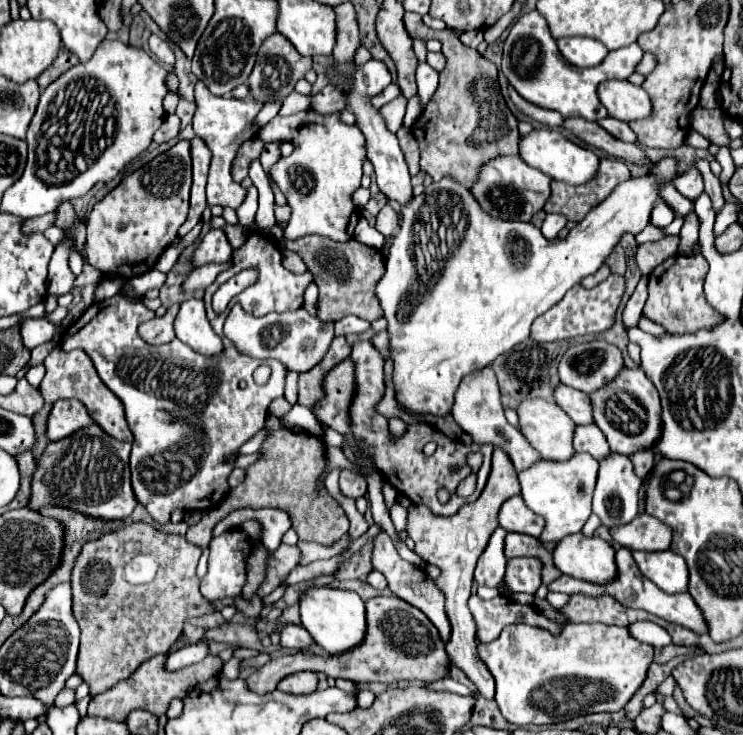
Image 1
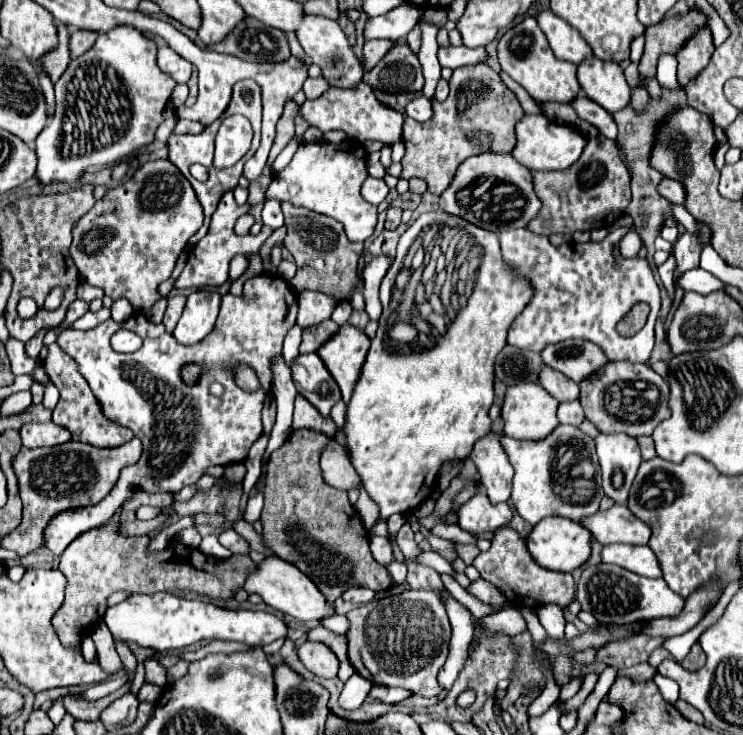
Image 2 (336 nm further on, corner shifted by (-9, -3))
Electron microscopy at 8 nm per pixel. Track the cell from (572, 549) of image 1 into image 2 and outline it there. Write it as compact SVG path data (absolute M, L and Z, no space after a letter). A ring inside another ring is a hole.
M547 517L543 521L539 521L531 535L527 537L527 547L533 555L533 559L551 571L561 571L561 573L571 573L575 569L579 569L589 557L591 557L591 533L575 521L563 519L563 517Z

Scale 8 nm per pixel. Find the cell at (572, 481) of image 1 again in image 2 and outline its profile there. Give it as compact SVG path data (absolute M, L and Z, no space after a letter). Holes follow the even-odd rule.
M559 425L543 441L517 441L511 437L501 437L501 443L511 459L515 469L511 501L515 511L533 523L539 523L545 517L565 517L571 521L583 521L597 513L603 499L601 479L599 479L599 461L595 455L595 443L589 435L571 425Z

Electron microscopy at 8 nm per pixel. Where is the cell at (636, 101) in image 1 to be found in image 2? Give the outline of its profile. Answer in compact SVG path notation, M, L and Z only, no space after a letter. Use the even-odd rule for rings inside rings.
M589 57L579 65L577 79L583 93L609 113L621 111L631 101L631 87L617 63Z

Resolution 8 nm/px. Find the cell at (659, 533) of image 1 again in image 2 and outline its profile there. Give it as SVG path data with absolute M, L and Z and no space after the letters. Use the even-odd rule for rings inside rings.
M613 505L607 511L597 511L595 515L591 515L591 519L583 519L581 525L585 525L591 535L603 545L647 545L651 539L651 529L647 527L647 523L635 519L635 515L631 515L625 505Z

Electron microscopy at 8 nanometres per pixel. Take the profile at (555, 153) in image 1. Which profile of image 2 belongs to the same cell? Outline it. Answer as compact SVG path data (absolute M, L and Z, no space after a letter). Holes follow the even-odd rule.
M543 113L525 115L515 125L515 131L517 131L517 145L515 145L511 155L521 165L529 167L531 171L561 171L561 169L567 169L581 157L581 153L587 145L587 139L581 137L581 133L577 129L567 127L567 125L559 125L551 119L547 119Z

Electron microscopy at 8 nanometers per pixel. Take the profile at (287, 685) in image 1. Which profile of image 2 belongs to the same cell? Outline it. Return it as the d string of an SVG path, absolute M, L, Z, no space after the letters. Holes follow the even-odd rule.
M303 643L299 647L299 659L301 663L319 677L337 677L339 659L335 653L323 645L323 643Z

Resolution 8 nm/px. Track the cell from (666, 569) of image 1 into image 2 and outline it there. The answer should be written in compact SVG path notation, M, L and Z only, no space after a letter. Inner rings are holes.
M605 545L603 547L603 563L613 563L625 567L643 577L661 577L659 559L655 559L653 551L647 545Z

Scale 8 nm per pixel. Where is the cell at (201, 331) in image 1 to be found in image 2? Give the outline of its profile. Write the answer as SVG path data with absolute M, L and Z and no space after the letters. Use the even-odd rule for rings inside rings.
M195 291L187 297L185 311L173 331L173 337L183 345L203 341L215 327L221 295L217 291Z

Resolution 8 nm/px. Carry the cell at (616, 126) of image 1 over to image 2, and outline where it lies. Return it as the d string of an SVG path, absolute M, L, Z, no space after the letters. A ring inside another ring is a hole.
M579 95L579 99L575 99L575 103L571 105L577 111L577 115L595 125L601 131L601 135L605 135L607 139L617 139L617 123L613 115L605 111L601 105L591 101L587 95Z

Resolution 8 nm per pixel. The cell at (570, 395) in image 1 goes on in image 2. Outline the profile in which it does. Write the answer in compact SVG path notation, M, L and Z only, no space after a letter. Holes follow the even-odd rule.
M543 367L539 373L539 383L561 403L579 399L579 385L575 385L569 377L565 377L559 371Z

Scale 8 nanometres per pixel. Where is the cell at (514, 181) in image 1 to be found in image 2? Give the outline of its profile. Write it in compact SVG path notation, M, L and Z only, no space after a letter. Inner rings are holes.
M481 153L465 159L449 189L441 195L439 209L457 215L481 229L501 233L507 229L527 227L541 209L541 201L533 191L533 175L511 155Z

